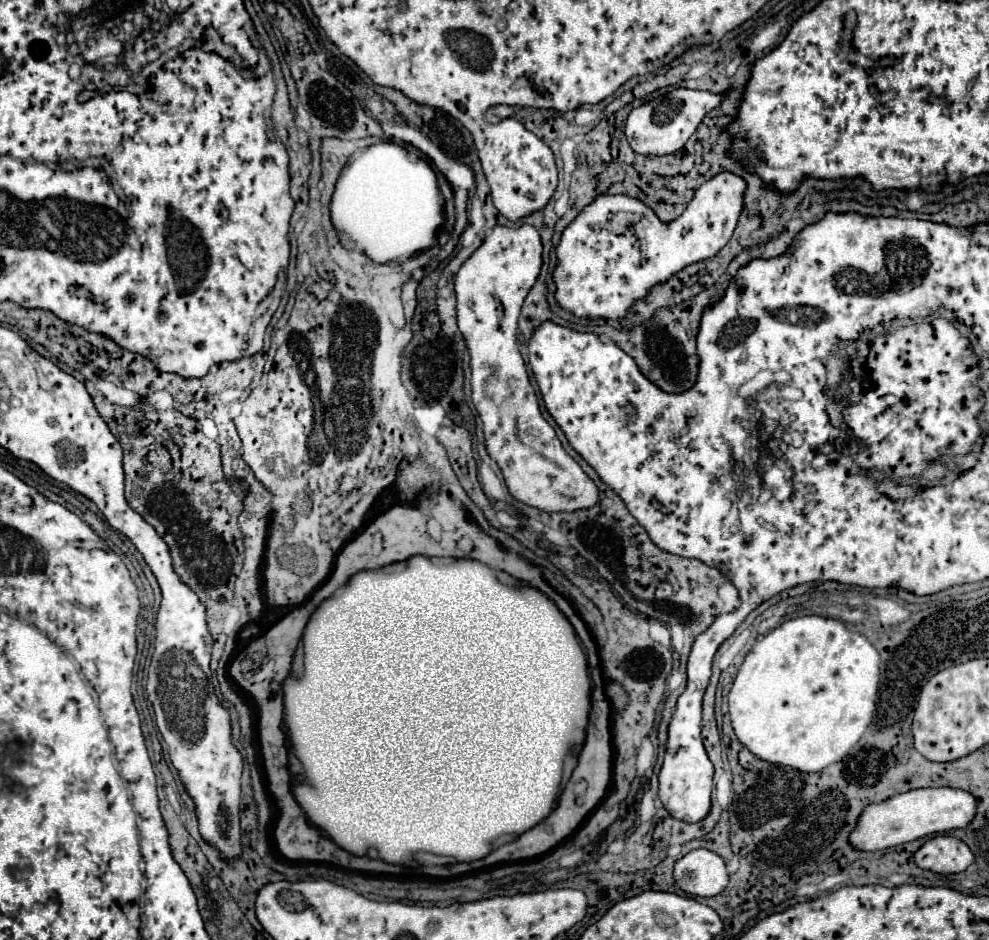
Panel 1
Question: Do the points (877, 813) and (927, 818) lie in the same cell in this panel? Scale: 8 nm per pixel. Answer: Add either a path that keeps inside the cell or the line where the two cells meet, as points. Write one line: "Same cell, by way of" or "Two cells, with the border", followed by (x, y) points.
Same cell, by way of (902, 815)

